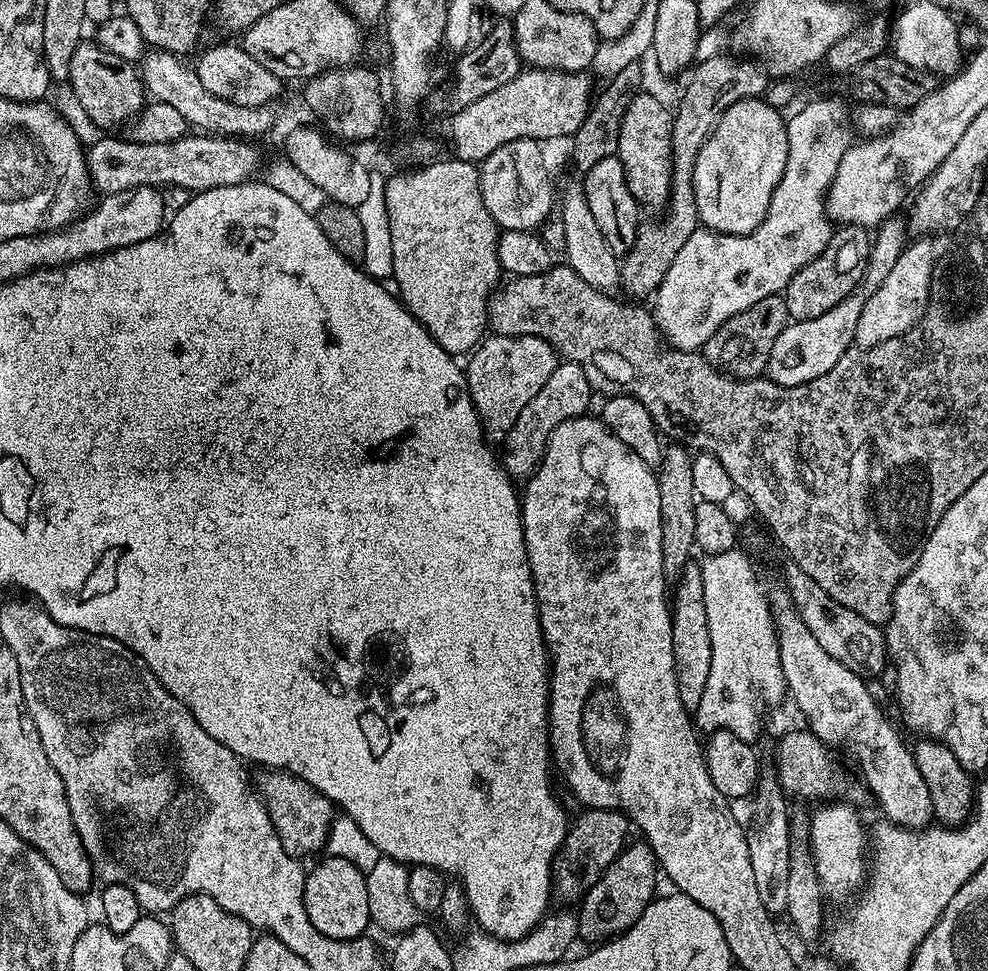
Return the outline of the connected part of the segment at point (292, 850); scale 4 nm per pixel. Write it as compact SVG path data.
M264 768L257 772L260 773L254 776L254 787L268 808L270 822L274 822L274 828L284 849L297 858L305 858L304 856L318 851L319 848L321 851L328 843L330 826L334 819L332 801L327 800L302 778L291 776L288 772L274 768Z

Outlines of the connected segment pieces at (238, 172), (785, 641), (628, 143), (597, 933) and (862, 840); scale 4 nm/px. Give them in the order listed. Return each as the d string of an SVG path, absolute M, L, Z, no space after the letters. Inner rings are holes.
M108 134L105 140L96 140L86 148L88 178L100 194L130 190L134 186L163 189L184 187L191 194L205 192L218 186L246 184L256 172L256 150L253 143L240 138L225 138L211 134L189 134L174 142L139 144L127 138L115 140Z
M784 586L769 587L766 595L776 626L784 687L790 700L792 696L796 703L797 710L804 715L807 731L825 742L834 740L848 746L864 775L867 791L880 803L881 810L888 815L885 817L891 823L904 828L923 829L933 819L932 803L930 790L926 790L922 770L918 770L910 744L900 737L899 730L876 705L866 680L822 650L795 608L788 589Z
M645 90L637 91L622 114L622 126L618 130L616 157L622 162L630 194L634 194L641 209L663 209L672 192L671 128L673 109L667 108L656 96Z
M647 842L639 843L629 843L624 851L608 865L605 872L598 878L598 882L590 886L590 890L584 893L583 900L579 901L578 930L581 941L603 942L620 935L630 926L634 926L634 922L638 922L642 910L646 910L646 906L657 895L656 856Z
M851 803L848 804L828 804L817 812L813 811L810 816L810 851L821 885L840 884L840 892L844 896L850 895L856 887L859 889L865 883L866 853L870 848L866 824L864 828L859 814L851 808Z

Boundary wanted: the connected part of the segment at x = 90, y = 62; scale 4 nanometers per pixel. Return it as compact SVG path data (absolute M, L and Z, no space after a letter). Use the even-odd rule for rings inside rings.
M82 42L74 50L74 56L70 59L69 76L67 83L72 84L72 88L76 91L76 100L80 103L80 108L97 124L100 128L108 128L104 130L116 130L121 126L127 125L133 116L140 113L140 109L146 103L146 89L141 73L138 71L137 65L131 60L123 60L117 56L105 54L100 45L95 42Z

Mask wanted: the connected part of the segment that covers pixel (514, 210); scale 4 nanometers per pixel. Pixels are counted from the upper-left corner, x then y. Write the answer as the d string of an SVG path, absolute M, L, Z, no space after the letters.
M515 140L498 146L485 160L479 161L482 202L501 229L532 232L549 219L548 211L554 208L554 188L548 177L548 164L544 152L534 140Z

